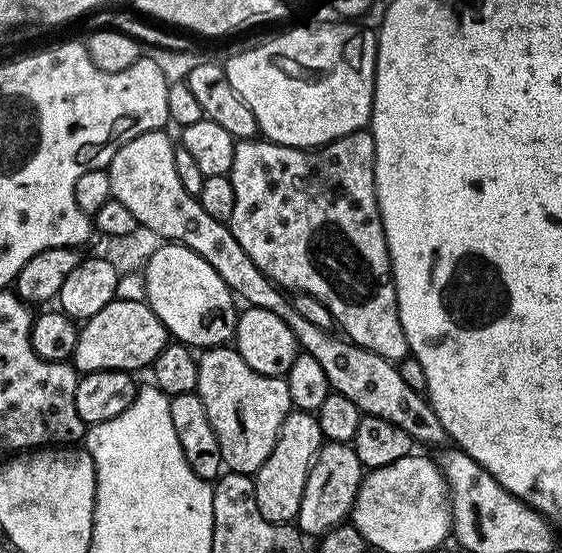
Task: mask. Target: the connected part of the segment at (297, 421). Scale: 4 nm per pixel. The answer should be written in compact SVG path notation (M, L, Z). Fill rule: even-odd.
M291 410L287 418L283 418L283 426L279 430L279 438L263 466L253 476L253 489L255 490L255 502L259 506L259 514L267 518L272 524L288 524L296 521L299 514L299 502L303 502L303 486L307 486L307 474L317 457L317 451L321 448L323 437L321 427L316 415L311 412Z

